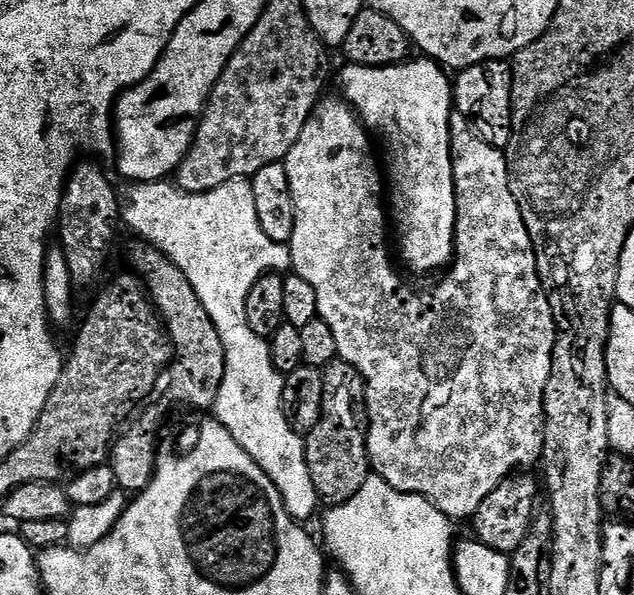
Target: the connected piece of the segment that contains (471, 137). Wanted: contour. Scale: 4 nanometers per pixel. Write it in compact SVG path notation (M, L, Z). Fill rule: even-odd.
M325 96L316 104L316 108L312 110L310 119L306 123L306 127L302 127L302 135L298 135L298 143L294 143L294 147L290 147L288 156L284 158L283 165L286 167L286 175L290 179L290 195L294 199L294 235L290 242L292 251L292 269L295 276L306 279L306 283L310 283L310 287L314 287L314 292L318 294L318 311L320 318L330 327L330 332L334 334L334 339L338 342L338 351L340 352L339 360L350 363L355 367L361 375L364 376L364 386L366 387L366 403L368 404L368 460L371 468L374 470L375 476L381 477L386 483L390 483L390 487L394 487L403 493L416 493L420 497L427 497L441 511L450 518L471 519L478 511L478 507L482 507L482 499L486 499L486 495L490 495L490 491L494 491L494 487L498 487L507 477L519 474L521 471L528 471L532 464L541 460L544 451L544 435L541 430L544 427L544 392L546 391L546 383L548 376L552 370L552 356L554 355L554 347L556 346L556 324L554 323L554 315L552 308L548 302L548 296L544 293L544 285L540 282L540 276L536 270L536 252L532 246L532 240L528 234L526 223L522 219L522 211L518 207L518 203L514 199L514 195L508 186L508 159L501 150L495 149L490 143L486 143L486 139L482 139L478 135L478 131L468 122L461 113L453 112L452 115L452 170L454 171L454 179L456 180L456 252L452 258L450 268L443 274L444 277L432 289L432 301L424 293L419 293L412 285L407 285L400 278L398 270L392 266L392 257L388 254L388 233L390 237L390 221L386 216L386 185L384 189L384 181L380 178L380 169L376 166L376 161L372 158L372 145L368 142L370 136L369 130L366 128L363 121L356 116L355 109L348 104L347 101L339 96Z

